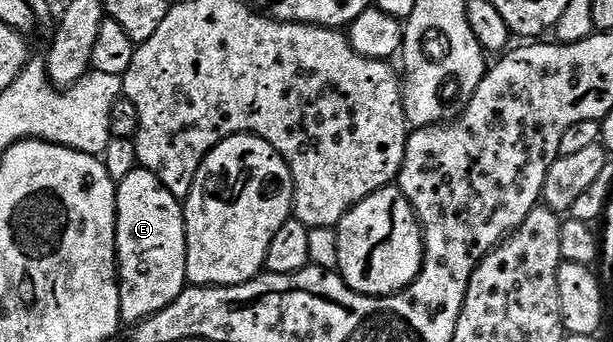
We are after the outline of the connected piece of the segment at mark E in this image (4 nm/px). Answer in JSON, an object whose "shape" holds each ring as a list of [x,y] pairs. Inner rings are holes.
{"shape":[[[142,168],[118,179],[115,195],[115,252],[121,296],[119,316],[124,323],[134,324],[173,304],[189,285],[184,203],[172,196],[156,174]]]}

